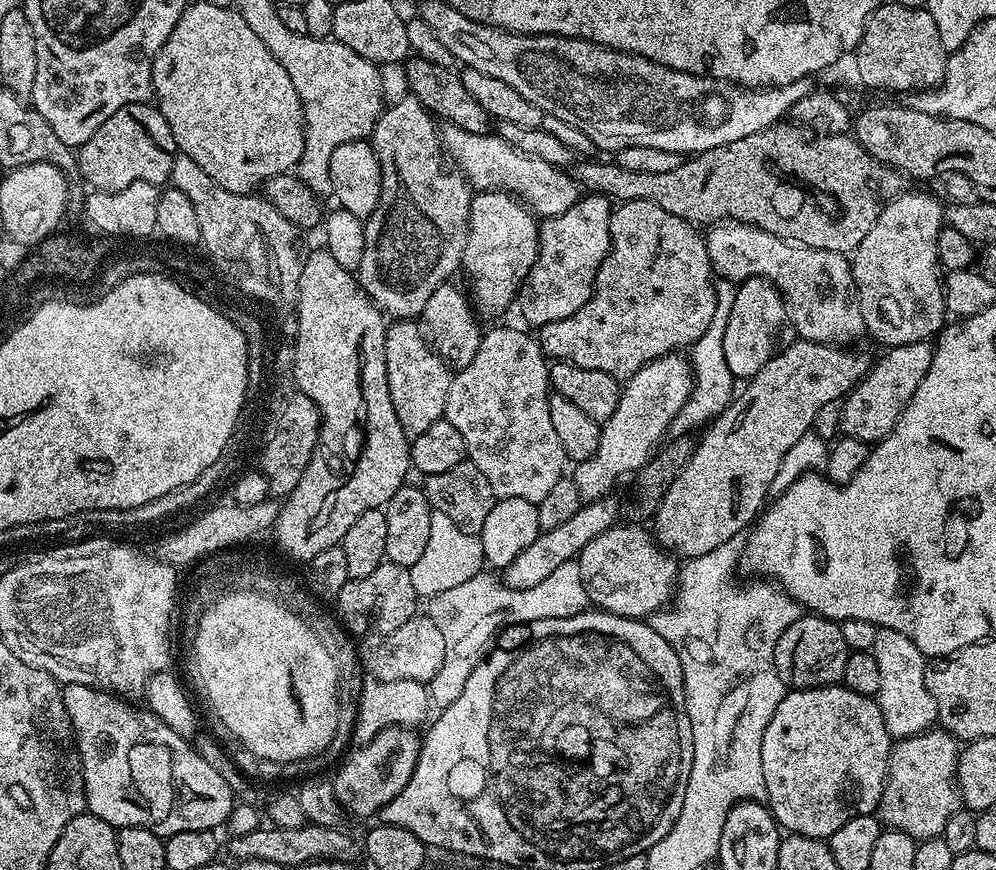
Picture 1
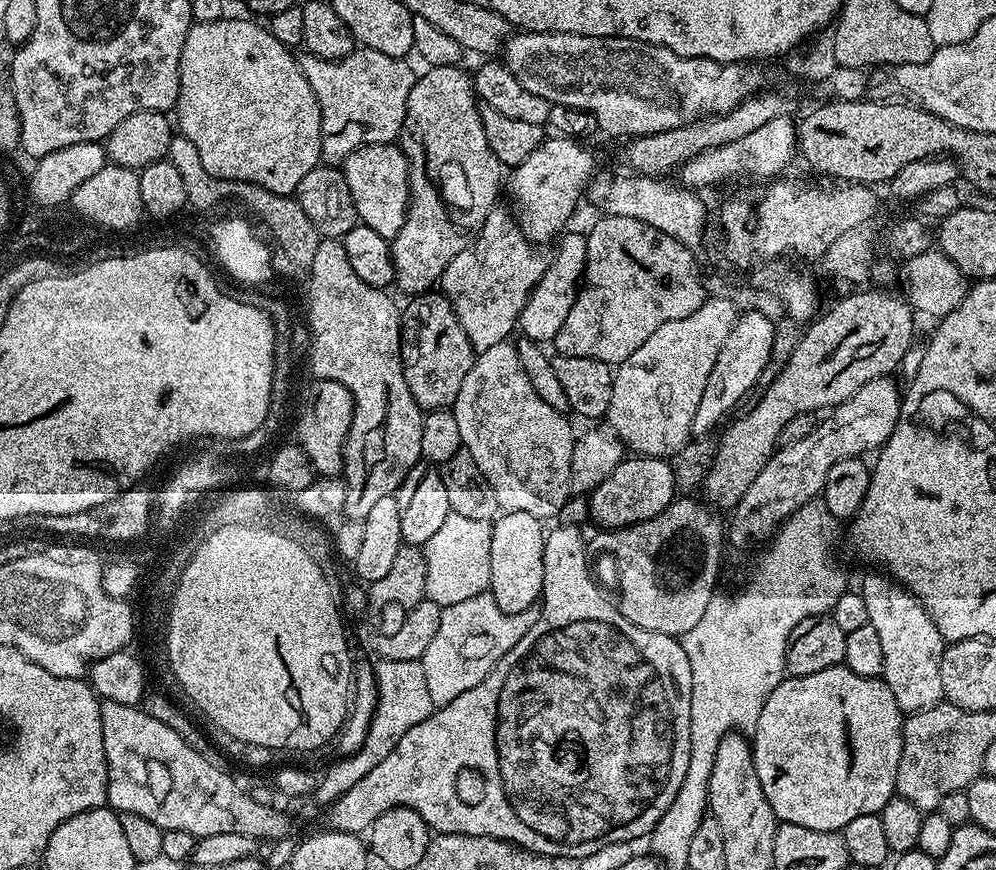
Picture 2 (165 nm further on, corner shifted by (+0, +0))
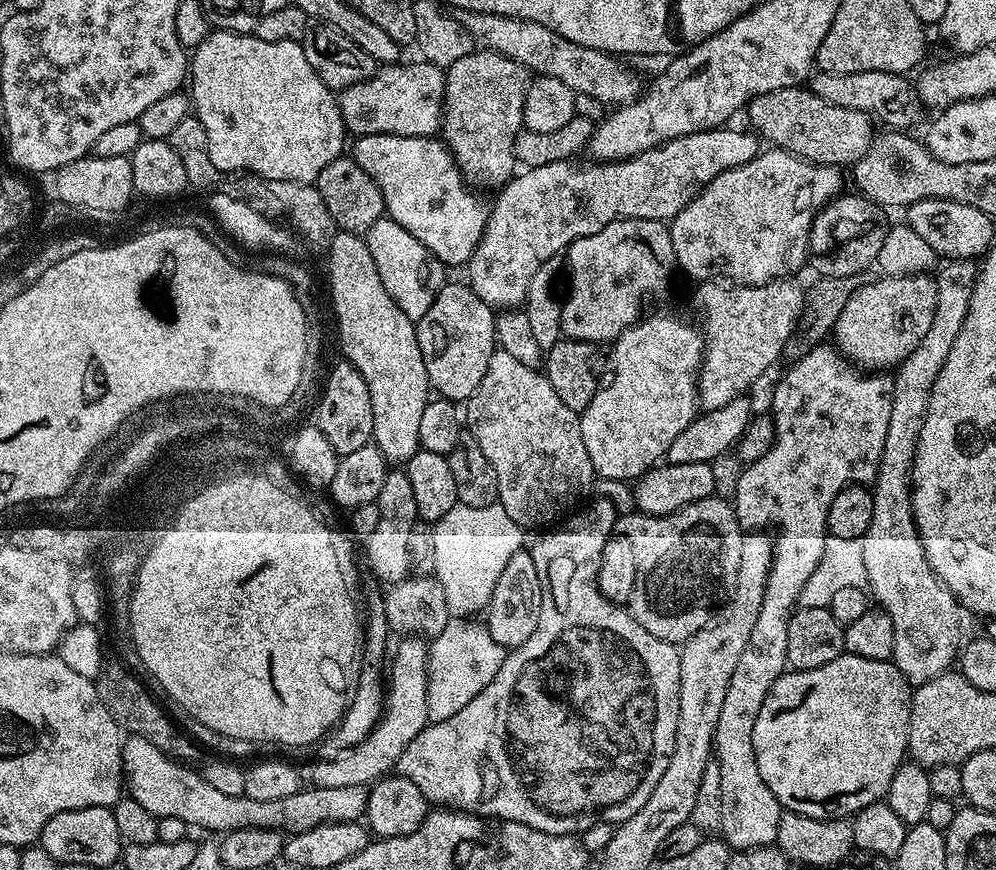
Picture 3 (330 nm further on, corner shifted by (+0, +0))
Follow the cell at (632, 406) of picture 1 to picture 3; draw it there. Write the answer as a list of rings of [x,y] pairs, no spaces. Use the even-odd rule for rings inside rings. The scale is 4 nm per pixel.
[[[785,278],[782,280],[771,280],[769,284],[742,284],[739,286],[725,286],[720,282],[704,282],[697,287],[700,289],[696,292],[696,300],[700,303],[701,310],[704,311],[704,324],[702,323],[704,362],[700,365],[700,374],[698,377],[698,404],[704,412],[712,412],[716,408],[725,408],[730,401],[741,399],[741,397],[745,395],[744,391],[746,391],[755,380],[762,379],[763,376],[775,366],[776,359],[781,359],[781,357],[785,355],[785,348],[794,336],[792,331],[794,331],[795,328],[797,331],[804,310],[805,289],[803,287],[800,289],[794,281],[795,279]]]

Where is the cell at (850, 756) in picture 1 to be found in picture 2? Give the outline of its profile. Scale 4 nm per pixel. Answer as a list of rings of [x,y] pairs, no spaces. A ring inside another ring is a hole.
[[[835,664],[833,668],[818,670],[818,674],[788,676],[781,680],[778,686],[774,686],[770,698],[766,698],[766,706],[762,706],[762,714],[750,736],[752,757],[758,770],[758,780],[762,782],[762,790],[774,810],[777,821],[794,826],[806,826],[806,830],[840,832],[850,822],[854,822],[854,818],[862,818],[862,814],[871,816],[879,814],[886,806],[886,802],[890,802],[890,798],[896,795],[898,766],[904,745],[905,719],[905,713],[901,712],[893,691],[890,690],[890,686],[883,678],[864,678],[862,674],[854,674],[854,670],[845,668],[843,664]]]

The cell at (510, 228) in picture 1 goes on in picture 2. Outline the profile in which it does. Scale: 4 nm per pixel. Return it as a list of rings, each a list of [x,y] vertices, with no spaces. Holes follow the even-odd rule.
[[[556,136],[553,140],[552,137],[543,140],[538,146],[538,150],[534,150],[534,154],[530,154],[530,158],[526,158],[526,162],[511,169],[509,176],[512,177],[509,180],[507,177],[506,192],[512,195],[513,205],[511,204],[511,207],[514,209],[514,219],[520,225],[520,231],[523,232],[526,239],[531,240],[533,245],[544,246],[540,244],[546,243],[547,240],[555,241],[569,227],[568,219],[571,218],[576,203],[585,195],[587,186],[597,171],[595,168],[595,158],[578,141]]]

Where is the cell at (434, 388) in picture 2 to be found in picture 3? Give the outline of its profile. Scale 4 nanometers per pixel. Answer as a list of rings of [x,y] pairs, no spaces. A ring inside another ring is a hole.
[[[448,282],[434,298],[430,310],[415,321],[418,350],[422,350],[428,382],[437,397],[453,402],[471,400],[486,374],[486,366],[490,366],[490,358],[498,351],[496,317],[493,308],[482,302],[467,283]]]

